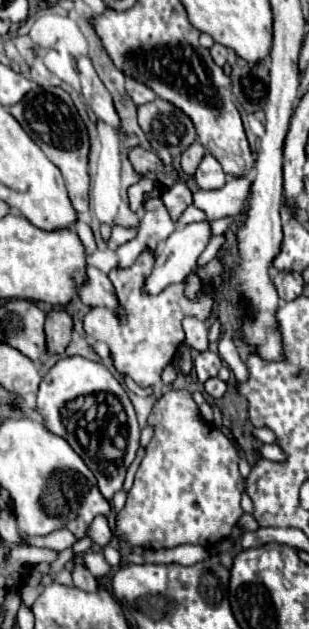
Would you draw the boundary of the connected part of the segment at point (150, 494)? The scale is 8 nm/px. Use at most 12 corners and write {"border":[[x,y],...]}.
{"border":[[186,389],[154,437],[114,535],[214,547],[244,515],[238,453]]}

